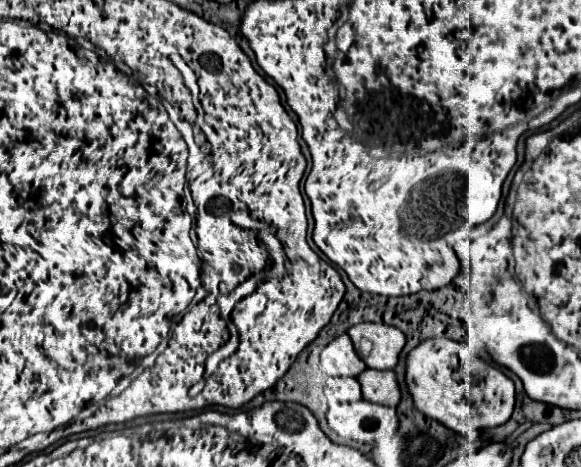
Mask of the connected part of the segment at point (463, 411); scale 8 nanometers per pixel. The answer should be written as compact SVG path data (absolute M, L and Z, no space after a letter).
M430 338L410 352L406 384L420 412L461 436L464 427L467 433L470 426L482 430L506 424L516 402L515 385L510 378L478 356L468 356L466 344L446 338Z

